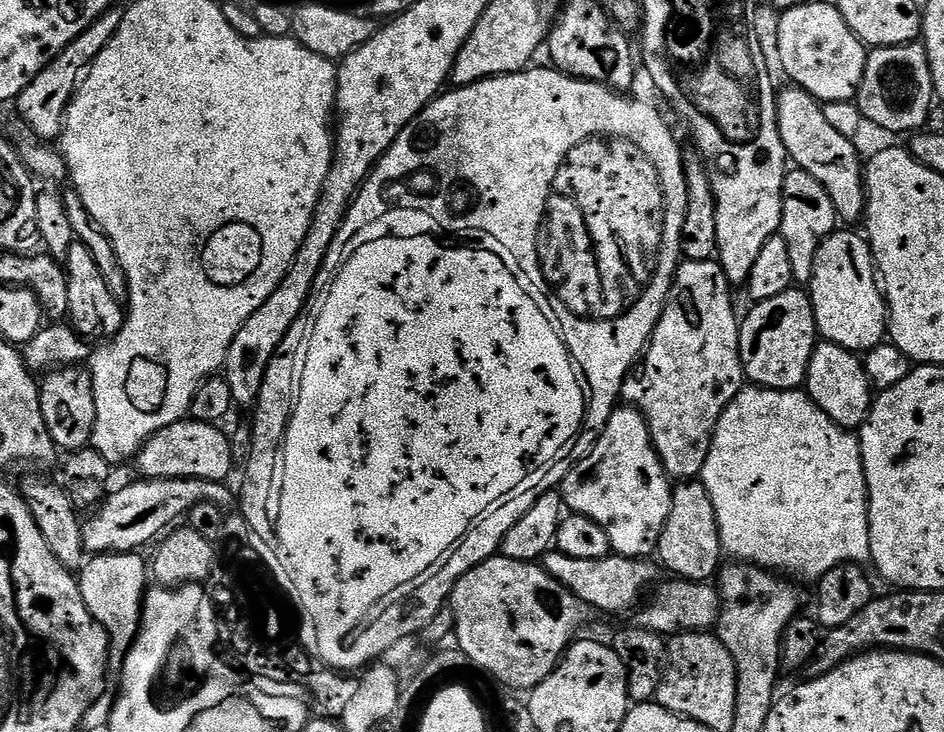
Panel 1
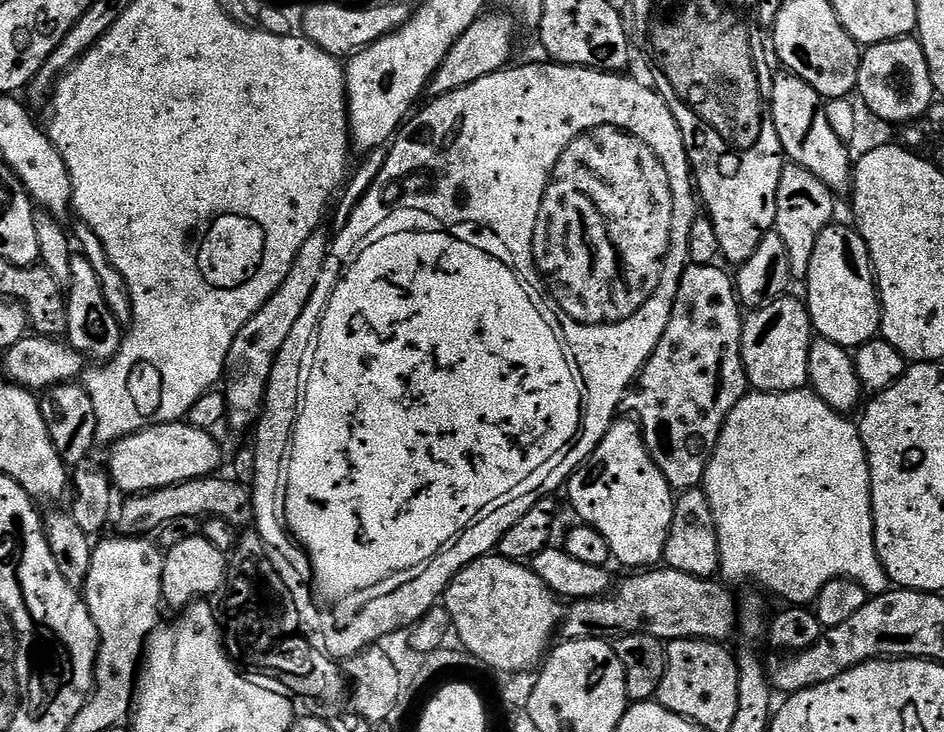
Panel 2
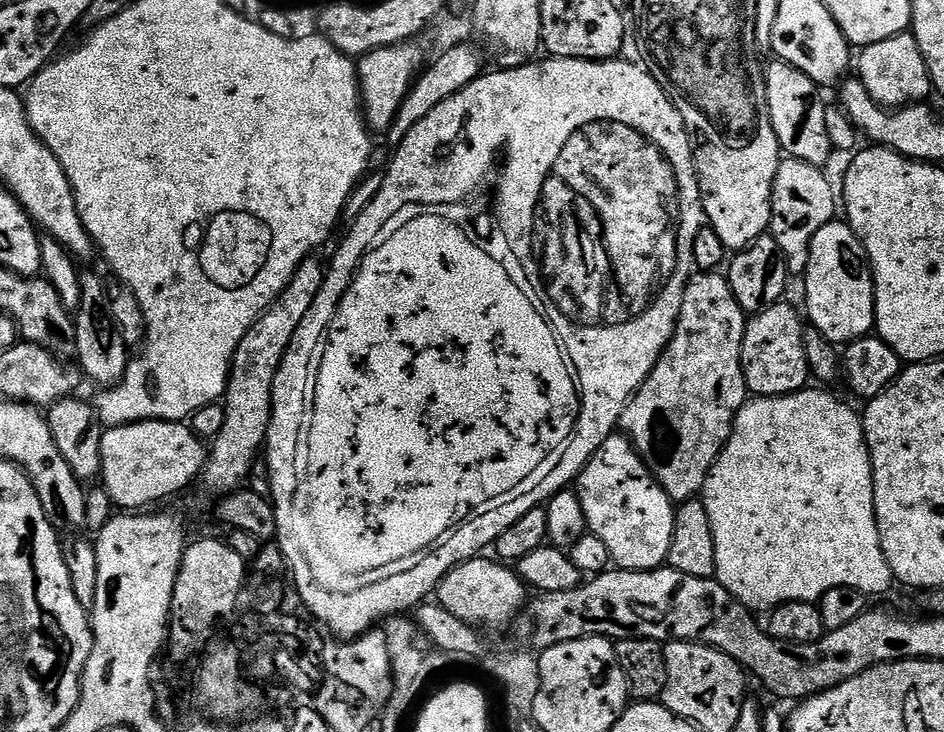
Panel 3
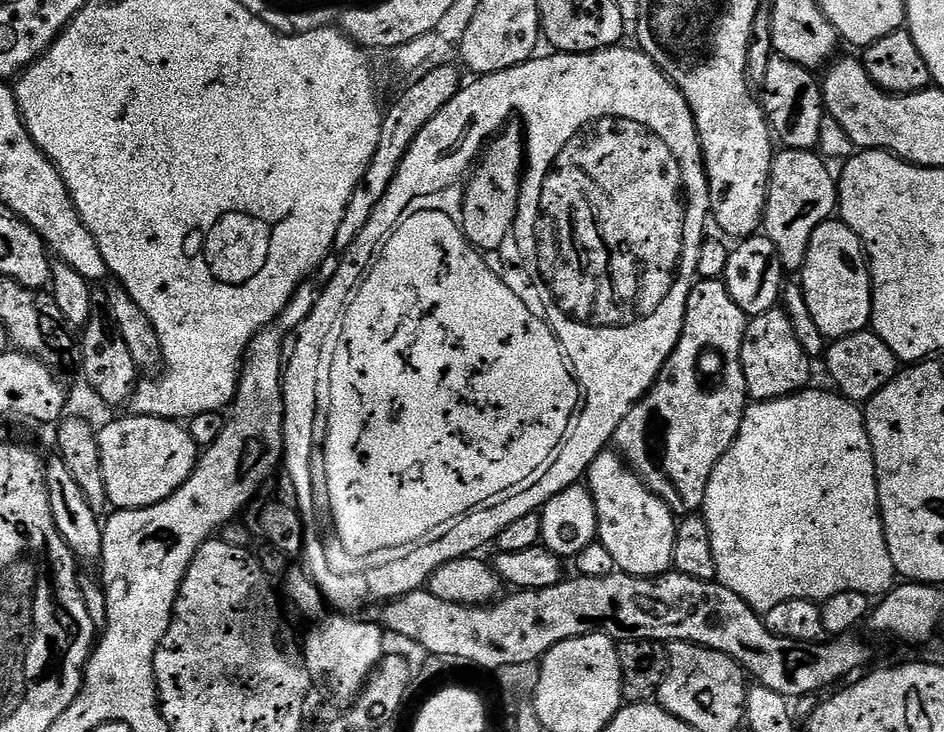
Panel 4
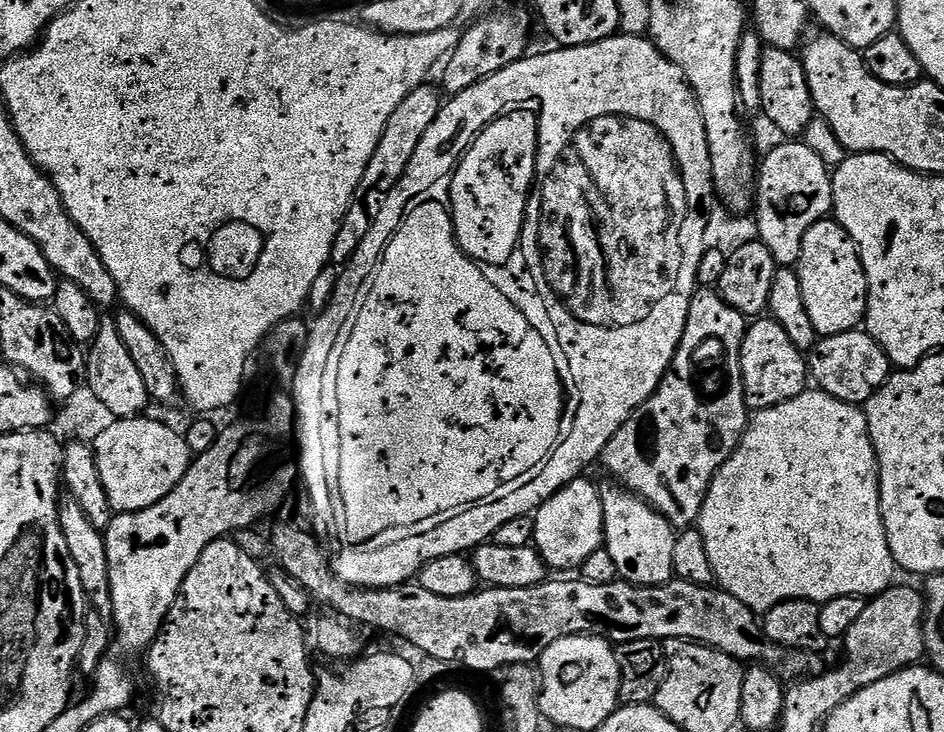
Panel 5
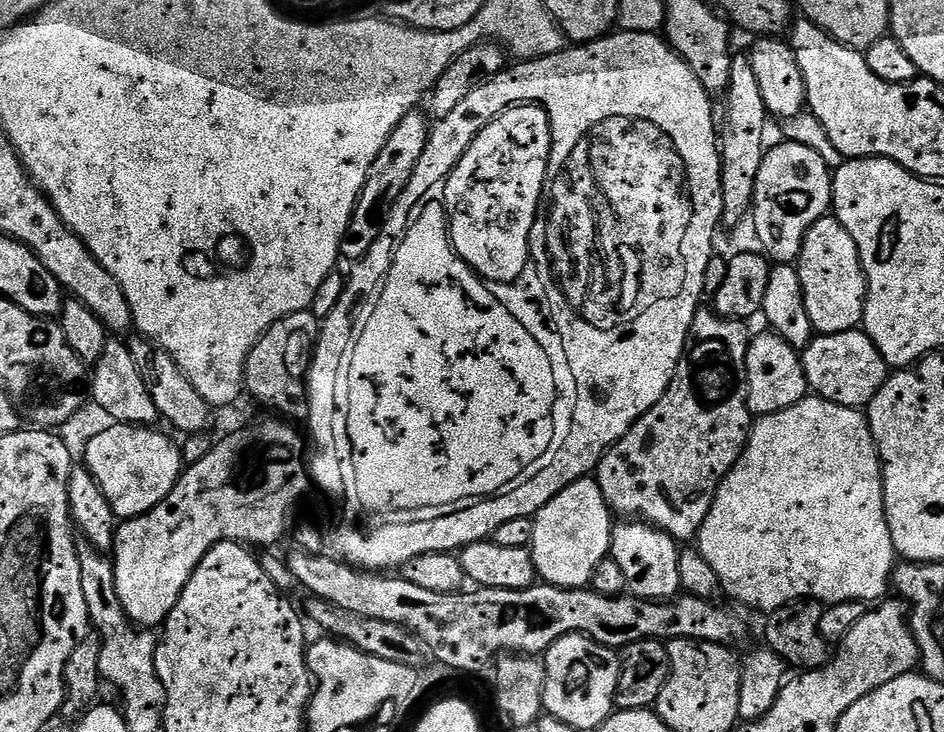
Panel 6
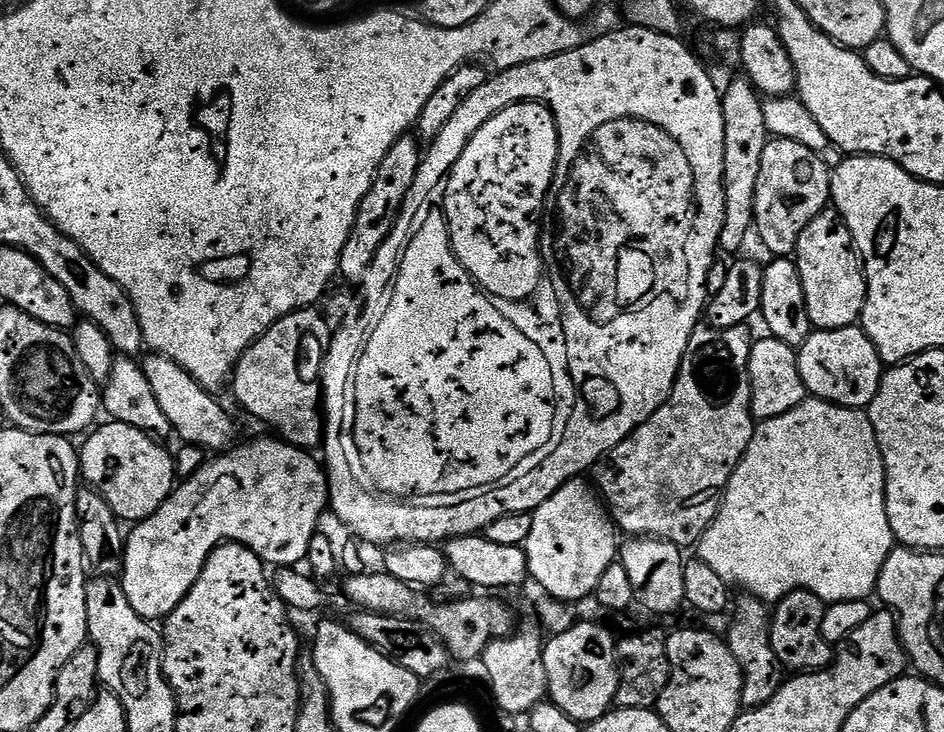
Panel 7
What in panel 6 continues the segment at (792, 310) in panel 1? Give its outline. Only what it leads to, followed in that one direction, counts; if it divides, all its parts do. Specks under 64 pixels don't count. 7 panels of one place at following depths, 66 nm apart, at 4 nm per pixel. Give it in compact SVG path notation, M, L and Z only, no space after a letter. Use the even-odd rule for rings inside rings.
M764 330L761 336L751 337L746 354L746 370L748 371L748 409L753 417L778 414L778 410L786 410L802 402L805 396L809 395L810 389L801 353L771 330Z

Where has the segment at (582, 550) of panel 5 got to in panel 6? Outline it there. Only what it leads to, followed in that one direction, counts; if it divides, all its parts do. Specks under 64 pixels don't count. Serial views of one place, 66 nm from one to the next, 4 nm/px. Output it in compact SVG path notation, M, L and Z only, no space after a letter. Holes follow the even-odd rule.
M587 476L564 487L534 517L530 551L537 575L557 588L587 587L600 561L611 553L614 518L601 487Z

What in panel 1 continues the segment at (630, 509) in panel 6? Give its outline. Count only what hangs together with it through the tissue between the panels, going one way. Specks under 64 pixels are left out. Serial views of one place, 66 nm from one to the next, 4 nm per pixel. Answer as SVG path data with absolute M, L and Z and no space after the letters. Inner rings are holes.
M681 259L666 298L666 310L661 311L662 318L658 318L658 326L648 339L642 359L628 373L619 390L622 400L624 396L623 403L636 408L647 420L652 445L664 463L665 472L680 482L703 473L718 418L722 418L726 406L730 406L730 402L746 384L744 367L740 361L740 320L732 305L732 292L734 286L726 278L719 259Z

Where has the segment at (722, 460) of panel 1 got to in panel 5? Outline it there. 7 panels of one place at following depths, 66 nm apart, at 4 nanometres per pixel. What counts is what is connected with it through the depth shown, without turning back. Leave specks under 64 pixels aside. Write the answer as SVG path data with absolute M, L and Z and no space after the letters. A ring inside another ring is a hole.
M806 390L798 394L798 398L790 398L778 406L751 413L740 445L712 480L700 511L698 527L702 542L706 542L706 558L710 558L710 566L714 566L716 584L757 614L769 612L783 600L813 600L815 604L822 605L828 600L847 596L871 598L893 587L895 580L892 579L898 575L896 559L890 554L886 538L886 526L880 509L880 468L876 464L876 451L868 433L863 407L847 404L819 390Z

